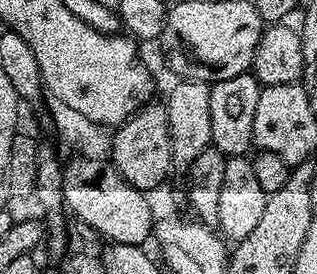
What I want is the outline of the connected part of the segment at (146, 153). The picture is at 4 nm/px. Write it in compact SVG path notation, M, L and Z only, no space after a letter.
M153 101L141 107L111 132L110 161L121 177L139 191L147 193L169 182L168 174L173 174L174 168L170 153L168 108L163 102Z

